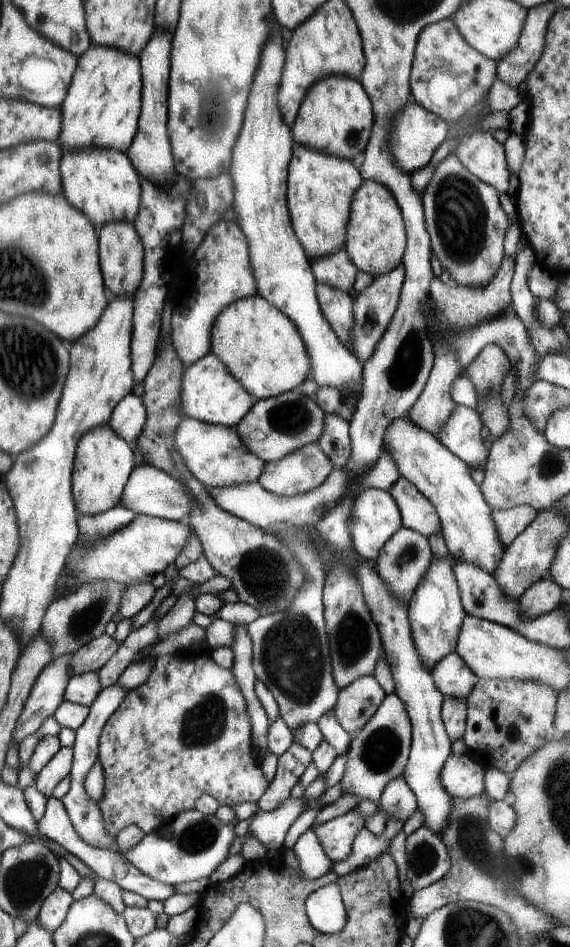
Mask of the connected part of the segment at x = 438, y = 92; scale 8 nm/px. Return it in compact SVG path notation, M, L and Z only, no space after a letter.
M445 18L425 26L418 37L410 71L412 98L453 126L474 104L478 104L494 84L497 63L476 52L458 32L454 20Z

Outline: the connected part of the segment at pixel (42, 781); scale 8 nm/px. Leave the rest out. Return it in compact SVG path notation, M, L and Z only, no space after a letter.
M62 746L56 756L42 768L42 772L38 774L35 785L46 798L52 797L54 788L58 783L71 774L73 766L73 747Z

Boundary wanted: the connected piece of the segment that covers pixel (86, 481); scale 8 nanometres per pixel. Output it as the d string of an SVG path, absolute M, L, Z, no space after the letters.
M108 424L92 428L78 442L72 467L72 496L78 516L100 514L116 507L136 465L132 444L122 440Z

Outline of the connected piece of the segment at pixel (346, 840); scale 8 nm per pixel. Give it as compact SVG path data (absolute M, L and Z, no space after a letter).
M364 798L352 810L337 816L311 829L319 838L322 848L326 850L333 862L346 860L352 852L356 832L364 826L366 818L372 816L377 809L377 801Z

